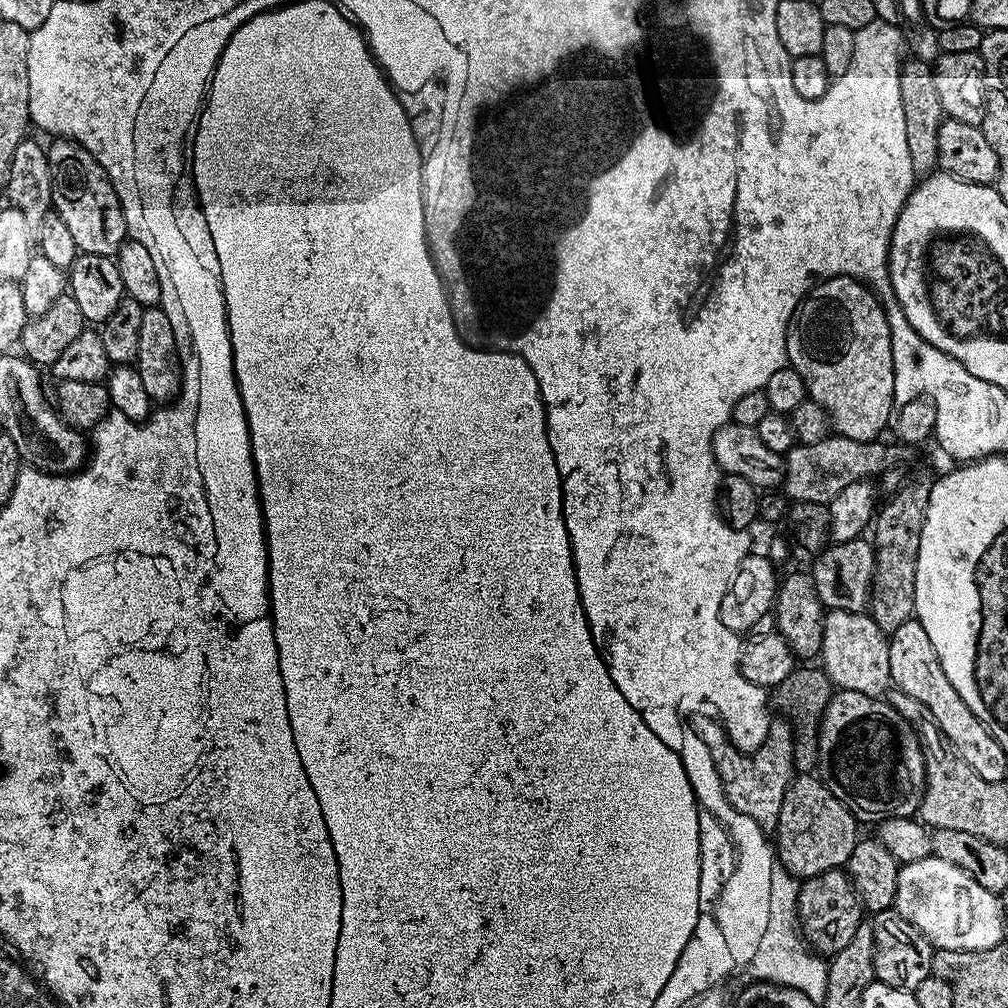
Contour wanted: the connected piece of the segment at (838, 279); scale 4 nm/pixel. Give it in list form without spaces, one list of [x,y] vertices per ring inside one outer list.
[[[832,276],[822,280],[800,302],[788,325],[788,364],[806,382],[809,397],[827,410],[832,427],[851,440],[875,440],[894,416],[894,358],[890,346],[890,326],[880,299],[865,281],[852,276]]]

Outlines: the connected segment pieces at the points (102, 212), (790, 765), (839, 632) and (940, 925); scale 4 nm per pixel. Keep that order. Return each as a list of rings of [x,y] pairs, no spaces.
[[[56,138],[47,145],[48,169],[52,183],[52,208],[66,222],[66,227],[74,237],[80,252],[89,252],[99,256],[115,257],[120,245],[129,239],[130,233],[126,226],[126,216],[122,214],[122,206],[118,202],[118,194],[112,185],[112,177],[104,173],[104,168],[97,162],[95,155],[87,147],[67,138]]]
[[[773,719],[769,732],[759,745],[761,748],[744,754],[740,760],[732,760],[732,756],[741,753],[741,749],[725,734],[722,737],[706,735],[704,744],[712,748],[712,756],[716,756],[716,764],[720,764],[720,776],[724,776],[724,784],[728,784],[728,792],[732,792],[732,796],[785,796],[788,792],[788,785],[794,779],[794,733],[787,719]]]
[[[832,610],[825,615],[819,659],[824,673],[832,679],[837,689],[854,690],[880,698],[892,684],[888,636],[872,620],[871,615],[864,612]]]
[[[931,855],[918,862],[900,865],[898,874],[898,890],[894,911],[902,914],[906,922],[910,922],[929,940],[933,949],[945,948],[951,952],[977,952],[990,946],[998,946],[1006,938],[1004,932],[1004,908],[1000,905],[1001,897],[997,893],[986,890],[986,886],[978,886],[966,870],[958,870],[950,862],[942,862],[942,858]]]

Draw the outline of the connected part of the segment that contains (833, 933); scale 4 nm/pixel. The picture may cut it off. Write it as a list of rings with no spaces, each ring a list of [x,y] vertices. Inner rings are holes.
[[[832,869],[801,881],[798,919],[806,942],[821,955],[833,956],[854,938],[864,916],[856,890],[843,869]],[[824,953],[824,954],[823,954]]]

